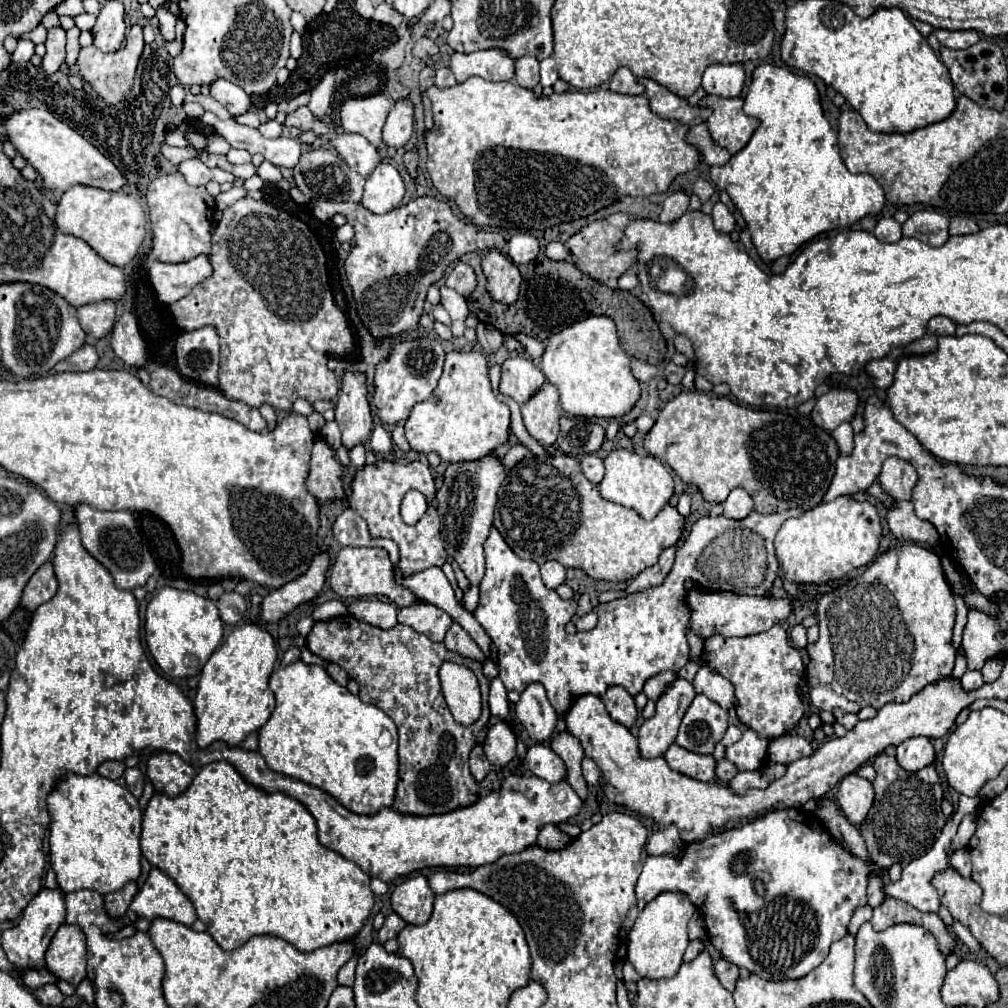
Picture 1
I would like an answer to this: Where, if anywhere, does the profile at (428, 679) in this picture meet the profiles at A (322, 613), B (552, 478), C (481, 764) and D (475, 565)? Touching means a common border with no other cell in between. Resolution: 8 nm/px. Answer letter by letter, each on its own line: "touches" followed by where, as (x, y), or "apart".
A: touches (331, 619)
B: apart
C: touches (468, 765)
D: apart

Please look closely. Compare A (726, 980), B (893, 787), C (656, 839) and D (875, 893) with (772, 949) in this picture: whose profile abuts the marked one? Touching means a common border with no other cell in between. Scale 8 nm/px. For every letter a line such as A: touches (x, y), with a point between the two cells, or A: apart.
A: touches (730, 961)
B: touches (930, 847)
C: touches (667, 854)
D: touches (881, 887)

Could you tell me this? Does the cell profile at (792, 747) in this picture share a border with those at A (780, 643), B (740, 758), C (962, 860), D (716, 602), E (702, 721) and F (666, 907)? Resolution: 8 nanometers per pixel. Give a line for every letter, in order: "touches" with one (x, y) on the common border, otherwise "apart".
A: touches (782, 735)
B: touches (767, 749)
C: apart
D: apart
E: apart
F: apart

